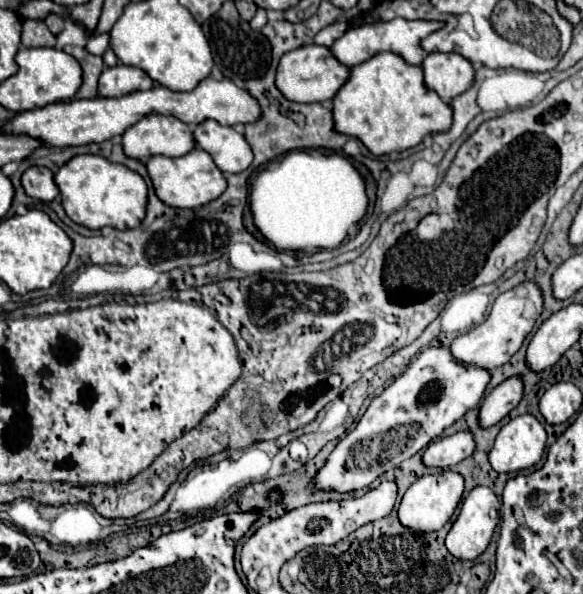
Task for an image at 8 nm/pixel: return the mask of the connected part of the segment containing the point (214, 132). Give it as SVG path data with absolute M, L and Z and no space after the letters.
M204 121L194 127L194 139L200 149L212 155L222 173L242 173L252 165L252 147L234 127L224 127L218 121Z

